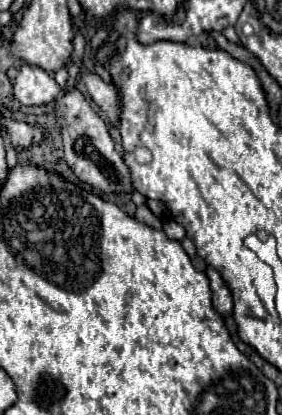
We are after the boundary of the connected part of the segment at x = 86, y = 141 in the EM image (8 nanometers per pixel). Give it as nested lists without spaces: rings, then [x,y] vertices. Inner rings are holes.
[[[70,88],[66,90],[58,100],[56,100],[56,122],[60,126],[62,138],[64,138],[64,156],[74,174],[90,184],[92,188],[98,188],[102,192],[114,192],[114,194],[124,194],[124,192],[134,192],[132,180],[130,180],[130,170],[124,164],[122,156],[116,152],[114,142],[110,138],[106,122],[92,110],[90,102],[82,96],[80,90]]]

